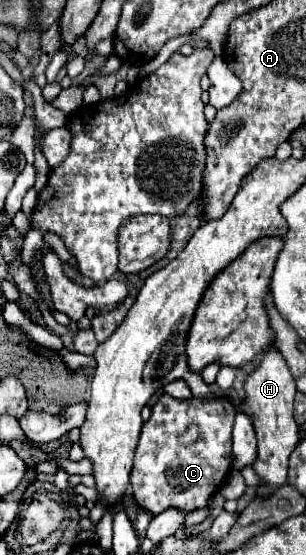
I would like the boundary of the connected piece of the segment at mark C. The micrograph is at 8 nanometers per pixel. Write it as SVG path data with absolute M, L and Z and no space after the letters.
M168 394L160 396L160 400L152 408L152 416L144 422L138 448L134 454L134 466L130 474L132 492L136 502L146 508L150 514L160 514L168 508L184 508L192 512L196 508L206 508L210 496L220 488L232 468L232 424L234 424L236 408L228 396L218 396L210 400L188 398L178 400Z

